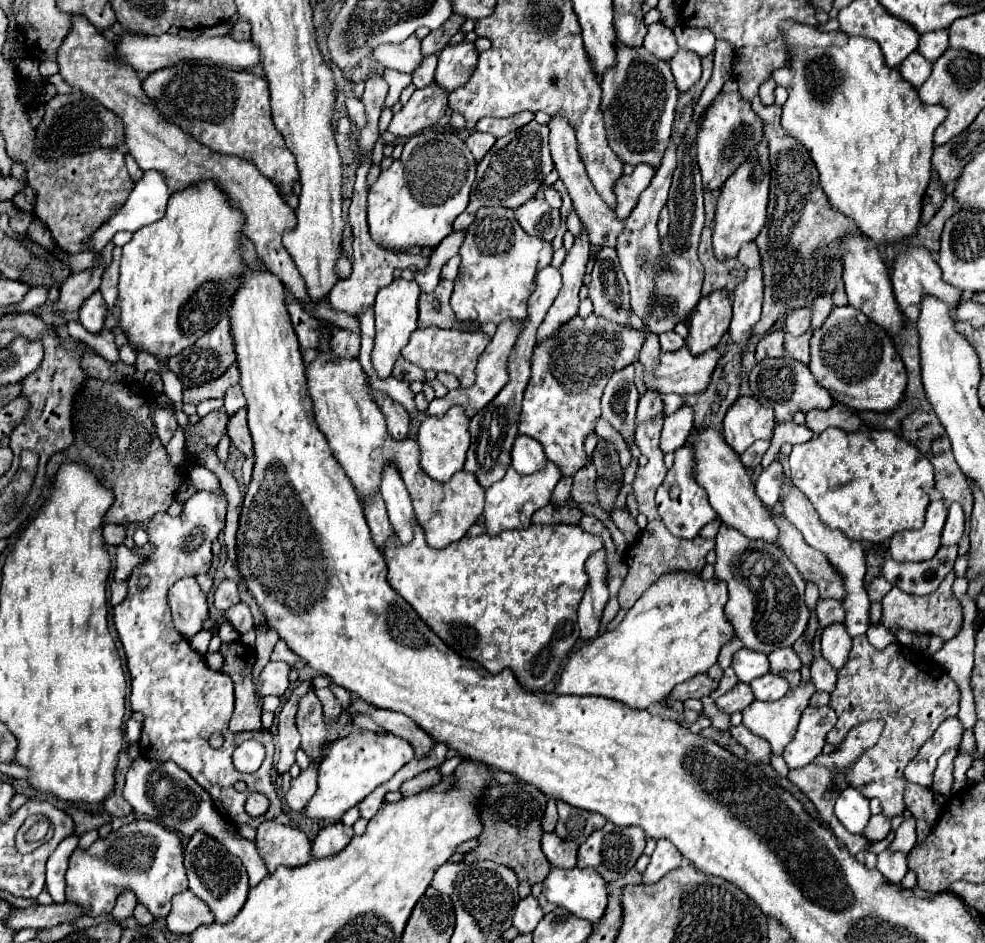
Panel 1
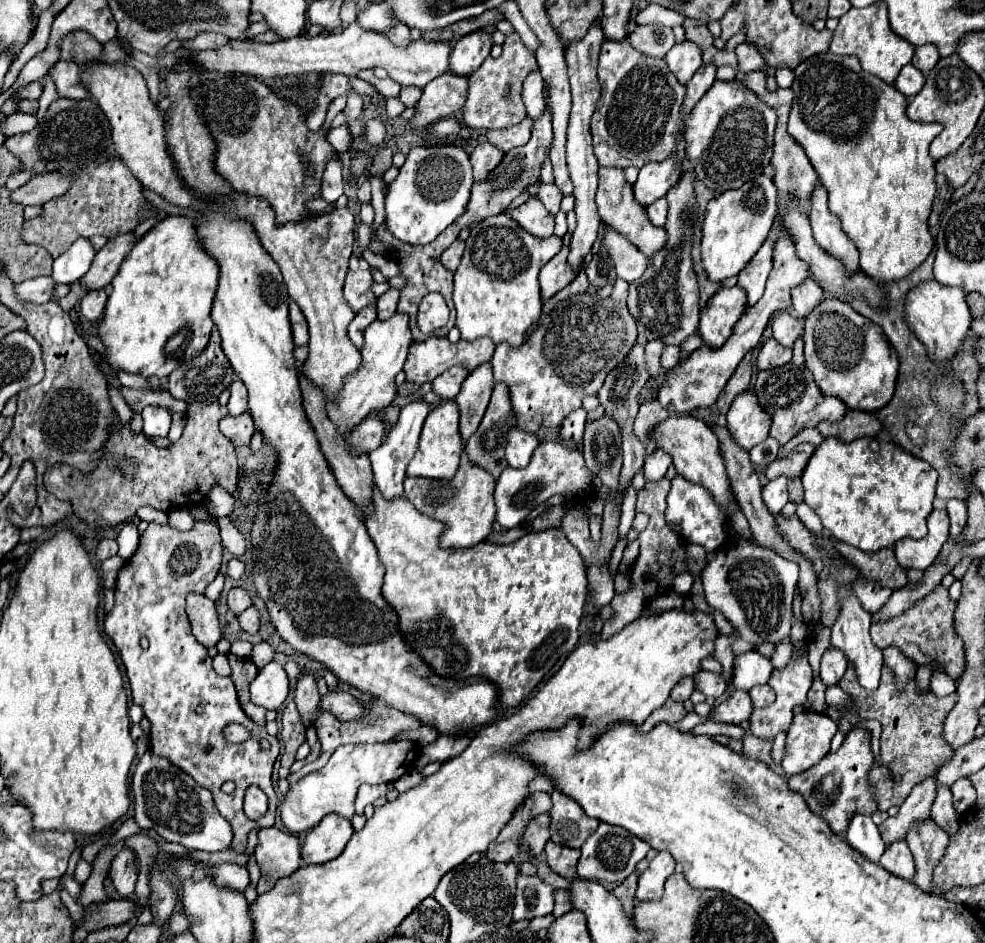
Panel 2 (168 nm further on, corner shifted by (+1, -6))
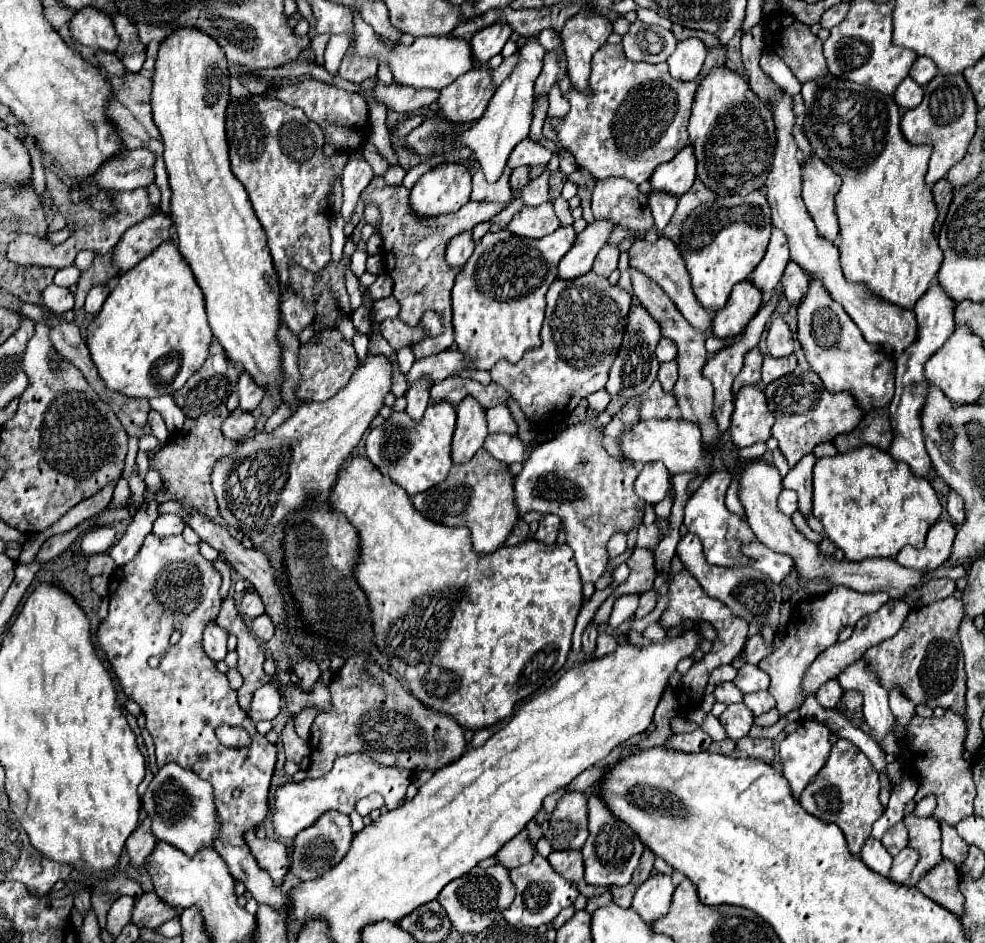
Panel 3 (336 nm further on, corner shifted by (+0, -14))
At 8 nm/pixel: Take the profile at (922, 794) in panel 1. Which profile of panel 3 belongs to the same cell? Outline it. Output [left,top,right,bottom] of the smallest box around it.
[917,858,963,916]

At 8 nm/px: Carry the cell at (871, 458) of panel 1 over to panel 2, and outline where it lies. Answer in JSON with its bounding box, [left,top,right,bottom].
[804,438,936,552]

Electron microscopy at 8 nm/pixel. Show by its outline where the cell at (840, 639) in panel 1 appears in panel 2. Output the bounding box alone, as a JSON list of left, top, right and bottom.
[820,646,848,686]

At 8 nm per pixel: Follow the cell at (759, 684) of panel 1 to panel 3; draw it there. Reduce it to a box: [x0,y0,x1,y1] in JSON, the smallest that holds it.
[745,692,775,716]

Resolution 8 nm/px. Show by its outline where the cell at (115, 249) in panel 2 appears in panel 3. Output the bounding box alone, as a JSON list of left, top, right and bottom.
[111,210,171,274]

